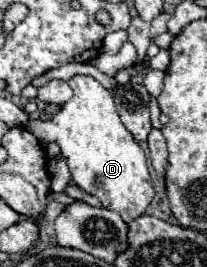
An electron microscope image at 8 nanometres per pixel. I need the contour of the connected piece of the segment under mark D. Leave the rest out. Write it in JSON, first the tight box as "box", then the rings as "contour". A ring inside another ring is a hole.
{"box":[27,75,153,223],"contour":[[[77,75],[69,81],[73,97],[49,121],[29,121],[27,129],[41,143],[57,143],[67,159],[71,179],[89,195],[95,195],[105,209],[117,211],[125,223],[141,217],[153,199],[153,185],[147,173],[147,159],[133,135],[121,123],[109,89],[93,77]]]}

